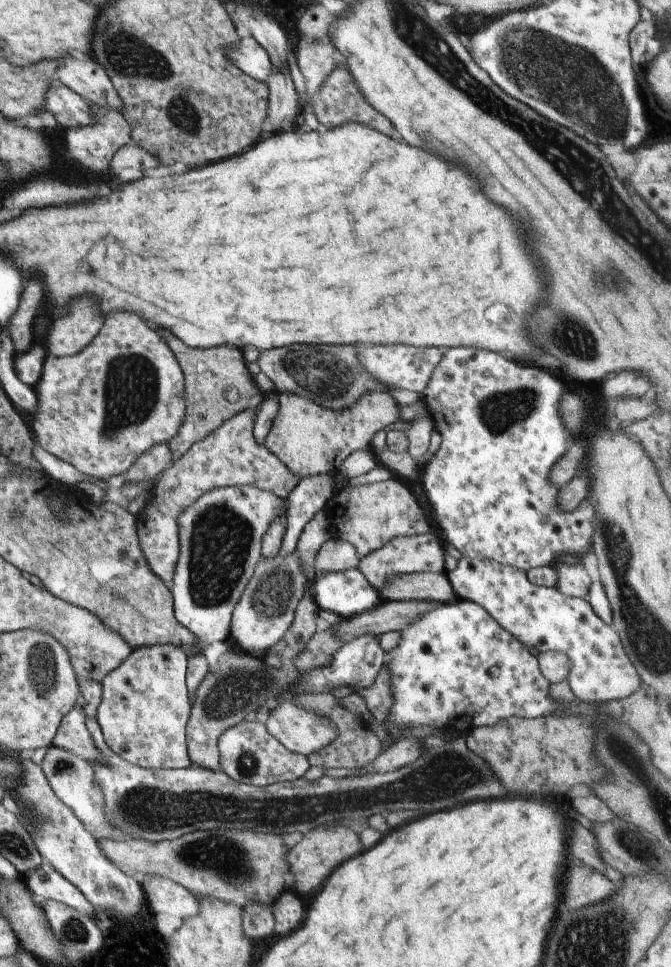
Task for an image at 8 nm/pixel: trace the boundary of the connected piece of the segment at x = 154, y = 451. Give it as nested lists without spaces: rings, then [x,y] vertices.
[[[156,444],[144,452],[124,473],[127,482],[148,482],[156,478],[172,463],[169,445]]]

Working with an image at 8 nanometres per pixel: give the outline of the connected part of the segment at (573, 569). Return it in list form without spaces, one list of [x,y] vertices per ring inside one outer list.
[[[583,562],[574,565],[566,563],[557,563],[556,576],[558,576],[558,584],[556,590],[560,590],[562,594],[571,596],[572,598],[587,599],[591,585],[593,584]]]

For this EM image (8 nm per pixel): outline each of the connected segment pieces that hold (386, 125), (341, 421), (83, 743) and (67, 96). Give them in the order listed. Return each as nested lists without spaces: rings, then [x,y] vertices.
[[[339,69],[336,75],[330,75],[326,78],[326,82],[322,84],[320,92],[318,92],[318,98],[316,98],[316,110],[313,113],[318,118],[320,125],[324,125],[326,128],[334,128],[336,125],[346,123],[364,124],[364,126],[372,126],[380,132],[386,132],[390,134],[392,130],[392,124],[380,116],[380,112],[376,112],[372,106],[364,100],[364,96],[360,94],[356,82],[349,76],[346,70]]]
[[[277,392],[278,414],[265,436],[266,448],[292,472],[300,478],[320,473],[337,473],[342,463],[350,454],[360,449],[368,449],[373,442],[374,434],[403,424],[400,418],[402,405],[389,392],[366,392],[358,402],[354,402],[348,410],[328,410],[314,404],[312,400],[292,393]]]
[[[79,703],[63,716],[62,722],[54,736],[53,745],[70,751],[72,754],[98,762],[98,748],[87,731],[86,716],[84,710],[79,707]]]
[[[60,82],[44,94],[44,106],[50,114],[54,114],[62,128],[96,126],[93,106]]]

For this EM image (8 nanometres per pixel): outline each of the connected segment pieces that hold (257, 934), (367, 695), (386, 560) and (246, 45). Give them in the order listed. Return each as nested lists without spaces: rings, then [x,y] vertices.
[[[254,903],[247,904],[242,910],[242,932],[248,940],[266,940],[275,934],[271,907]]]
[[[383,663],[382,668],[378,670],[378,676],[372,686],[355,692],[366,702],[370,714],[380,722],[386,720],[386,714],[390,706],[394,704],[392,700],[392,690],[390,690],[390,674],[388,674],[388,664]]]
[[[420,534],[420,536],[398,536],[394,540],[390,540],[388,544],[384,544],[382,548],[378,548],[376,552],[364,556],[360,559],[358,569],[368,579],[368,582],[378,591],[384,588],[384,582],[402,574],[410,574],[410,572],[446,572],[444,568],[444,550],[440,546],[440,542],[432,536],[432,534]]]
[[[240,38],[236,46],[226,50],[226,58],[236,64],[244,74],[256,78],[262,84],[272,78],[272,61],[255,38]]]

